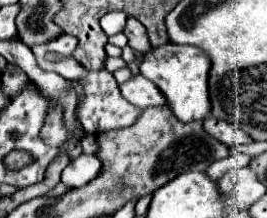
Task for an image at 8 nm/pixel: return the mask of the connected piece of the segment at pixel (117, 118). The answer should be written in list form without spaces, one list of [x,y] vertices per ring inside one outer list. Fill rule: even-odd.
[[[63,33],[63,35],[53,37],[53,39],[47,41],[47,43],[33,45],[31,51],[33,51],[33,55],[35,55],[35,59],[37,59],[37,65],[39,65],[41,69],[59,73],[61,77],[65,77],[65,79],[69,79],[69,81],[77,81],[77,83],[83,87],[83,101],[79,103],[79,107],[75,109],[75,113],[83,113],[83,129],[85,129],[87,133],[101,135],[101,133],[105,133],[105,131],[123,129],[123,127],[133,125],[133,123],[139,119],[141,109],[135,107],[135,105],[131,105],[131,103],[121,95],[119,83],[115,81],[113,73],[109,73],[109,71],[105,71],[105,69],[101,69],[101,71],[89,71],[89,69],[85,69],[81,63],[77,63],[77,61],[71,57],[71,53],[75,51],[75,47],[77,47],[77,39],[75,39],[73,35],[69,35],[69,33]],[[47,51],[63,51],[63,53],[65,53],[65,59],[57,61],[57,63],[51,63],[51,61],[45,59],[45,53],[47,53]]]

